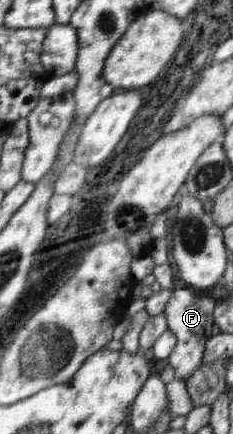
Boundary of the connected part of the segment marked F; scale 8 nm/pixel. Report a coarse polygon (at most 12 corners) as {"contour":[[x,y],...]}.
{"contour":[[172,289],[166,302],[177,338],[168,357],[176,381],[200,367],[216,299]]}

